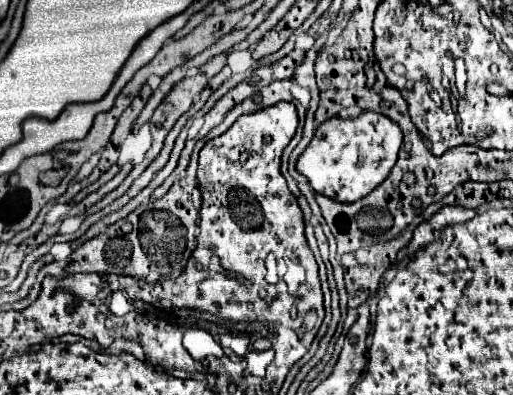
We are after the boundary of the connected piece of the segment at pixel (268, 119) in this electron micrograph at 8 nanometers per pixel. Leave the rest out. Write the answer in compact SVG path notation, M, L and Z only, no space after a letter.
M276 103L274 107L264 107L262 111L254 111L254 115L238 117L226 133L202 147L198 159L198 187L204 201L200 209L198 243L246 243L246 247L250 247L248 251L254 251L254 255L268 255L264 280L270 283L270 291L266 291L270 299L262 299L262 307L266 307L266 311L262 311L262 319L266 319L270 325L284 325L284 341L278 343L276 355L286 359L286 351L282 351L282 347L290 347L290 359L294 359L294 363L310 349L310 343L324 319L318 265L304 237L302 211L280 173L280 157L284 147L294 137L296 125L298 115L294 103Z

